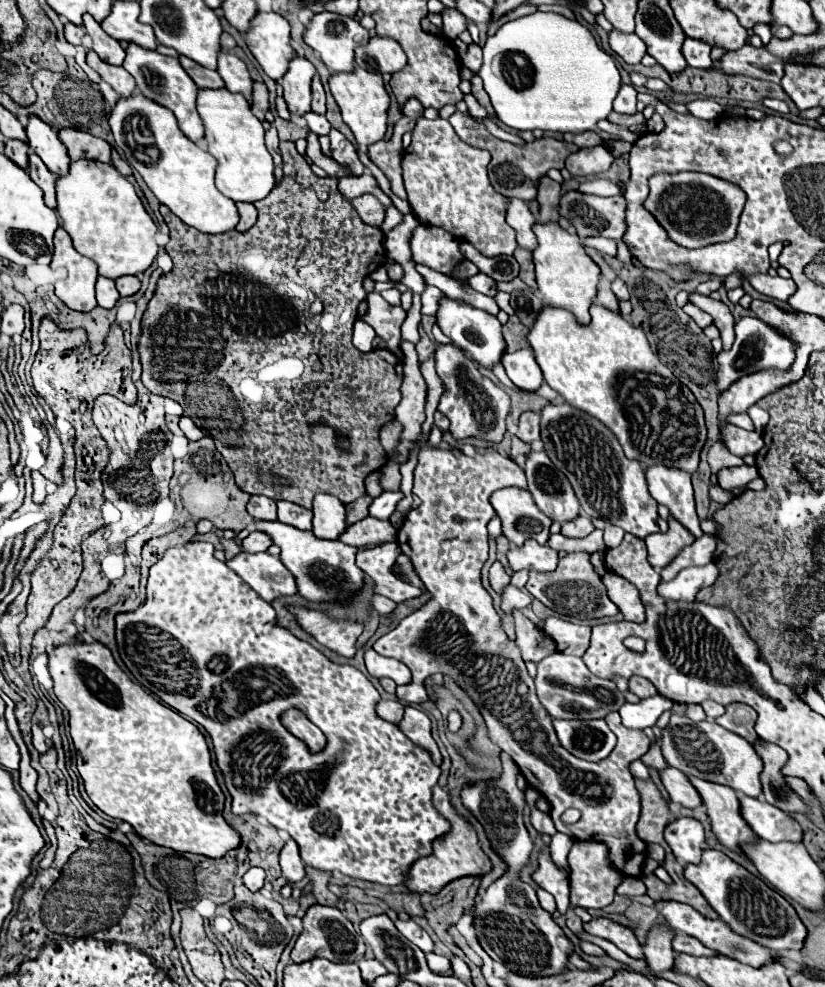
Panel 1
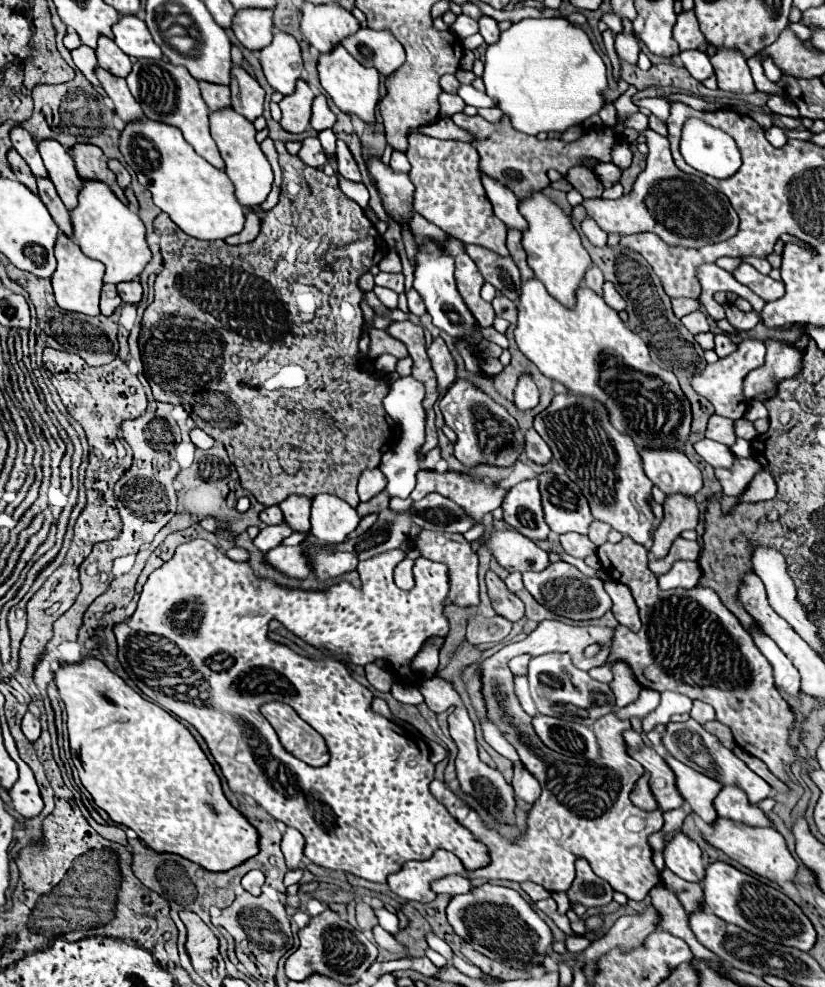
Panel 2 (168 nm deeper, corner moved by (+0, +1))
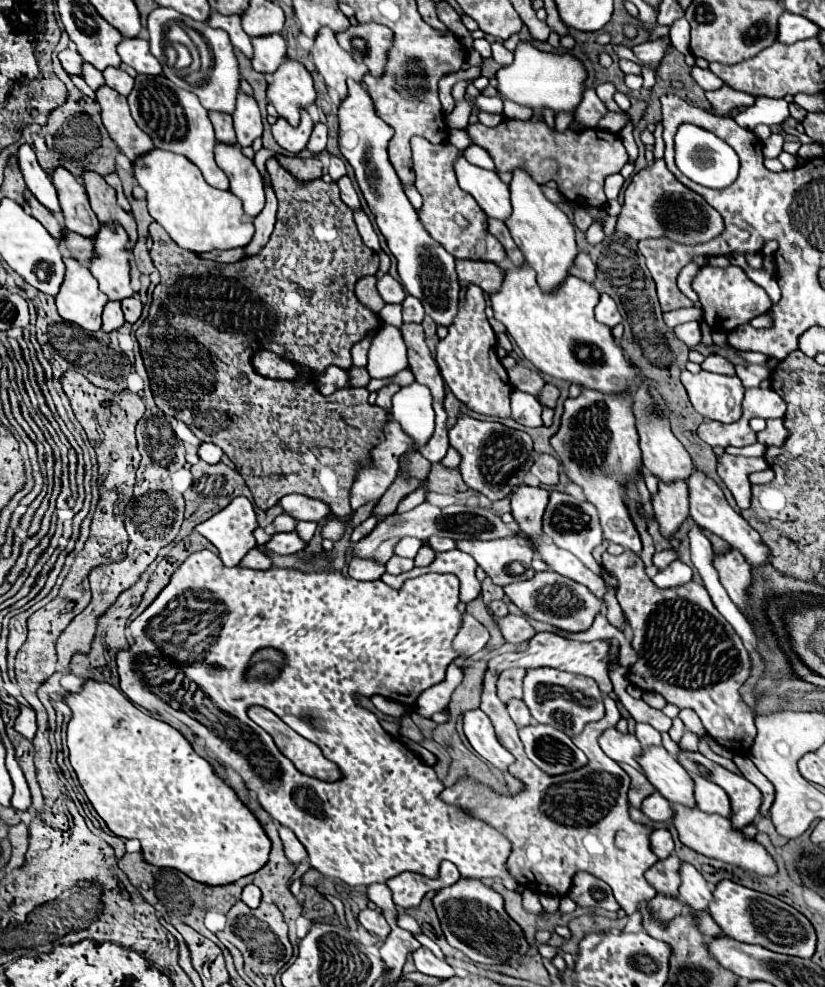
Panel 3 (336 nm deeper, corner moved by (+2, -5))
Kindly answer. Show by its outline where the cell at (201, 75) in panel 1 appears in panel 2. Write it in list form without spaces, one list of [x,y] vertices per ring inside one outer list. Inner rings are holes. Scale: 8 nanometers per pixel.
[[[200,81],[200,89],[202,89],[202,97],[206,105],[210,107],[210,111],[220,111],[220,109],[230,107],[230,89],[228,87]]]

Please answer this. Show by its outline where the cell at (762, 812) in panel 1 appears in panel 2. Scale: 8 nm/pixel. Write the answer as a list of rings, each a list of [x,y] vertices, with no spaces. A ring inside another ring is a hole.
[[[724,785],[720,793],[714,797],[716,813],[720,817],[728,817],[732,821],[740,821],[746,825],[758,825],[758,827],[772,827],[770,819],[756,807],[748,805],[748,797],[744,791],[732,785]]]

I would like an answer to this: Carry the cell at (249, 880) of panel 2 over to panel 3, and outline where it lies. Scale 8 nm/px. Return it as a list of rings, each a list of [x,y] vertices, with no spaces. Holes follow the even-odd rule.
[[[246,885],[244,891],[242,891],[242,901],[248,907],[258,907],[258,903],[260,903],[260,889],[256,885]]]

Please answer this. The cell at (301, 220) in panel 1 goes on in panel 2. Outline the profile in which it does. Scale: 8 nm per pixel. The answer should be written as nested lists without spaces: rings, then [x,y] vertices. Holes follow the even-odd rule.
[[[276,141],[276,151],[278,151],[278,161],[282,167],[282,193],[278,205],[264,213],[260,235],[252,243],[244,245],[226,245],[224,241],[200,241],[194,237],[188,237],[184,231],[176,227],[176,223],[170,221],[166,213],[160,213],[154,219],[154,231],[160,235],[160,251],[164,259],[164,271],[158,273],[156,283],[154,283],[154,305],[150,305],[144,311],[142,319],[142,331],[140,331],[140,353],[142,353],[142,363],[144,363],[144,375],[152,387],[154,399],[162,403],[172,403],[172,405],[182,405],[190,417],[194,419],[196,427],[206,431],[212,439],[220,441],[226,451],[230,461],[234,463],[240,483],[244,489],[248,489],[262,505],[278,505],[284,501],[288,495],[308,495],[316,497],[320,493],[330,493],[340,499],[344,499],[350,507],[358,507],[360,499],[356,493],[356,483],[360,479],[360,473],[366,469],[374,469],[380,465],[382,455],[392,449],[398,441],[400,427],[388,413],[384,411],[384,397],[388,393],[388,383],[386,379],[366,373],[360,367],[356,367],[356,355],[358,355],[358,341],[364,325],[360,301],[366,301],[374,311],[380,315],[388,315],[390,309],[384,307],[373,291],[362,294],[358,287],[358,279],[362,273],[366,273],[370,267],[378,265],[380,259],[388,253],[384,239],[378,235],[376,227],[364,211],[348,199],[340,187],[338,187],[338,177],[332,175],[328,177],[322,169],[314,169],[304,165],[296,155],[290,155],[284,147],[282,141]],[[292,183],[298,183],[298,193],[292,191]],[[214,393],[226,395],[226,397],[212,397]]]

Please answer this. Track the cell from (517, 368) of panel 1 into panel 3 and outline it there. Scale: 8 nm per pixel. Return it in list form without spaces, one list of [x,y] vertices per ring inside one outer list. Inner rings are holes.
[[[514,389],[510,393],[510,403],[512,403],[512,419],[522,423],[524,427],[538,427],[542,425],[542,405],[538,399],[530,393]]]

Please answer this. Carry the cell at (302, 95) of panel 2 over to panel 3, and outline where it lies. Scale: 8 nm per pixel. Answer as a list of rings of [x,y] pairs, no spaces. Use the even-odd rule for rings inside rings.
[[[302,109],[300,111],[300,123],[296,127],[292,127],[286,119],[278,117],[278,121],[272,125],[272,135],[276,139],[276,143],[280,147],[284,147],[288,153],[298,153],[306,147],[308,143],[308,137],[312,133],[312,127],[314,127],[314,121],[310,119],[310,115]]]

